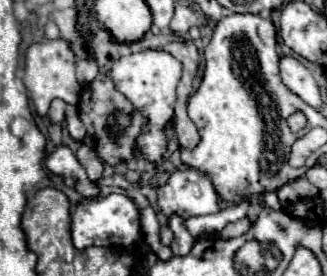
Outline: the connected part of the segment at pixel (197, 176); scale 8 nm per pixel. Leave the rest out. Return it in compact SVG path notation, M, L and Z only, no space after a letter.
M176 170L170 174L168 182L158 188L160 212L180 218L192 218L198 214L220 212L220 196L214 190L210 178L200 170Z

